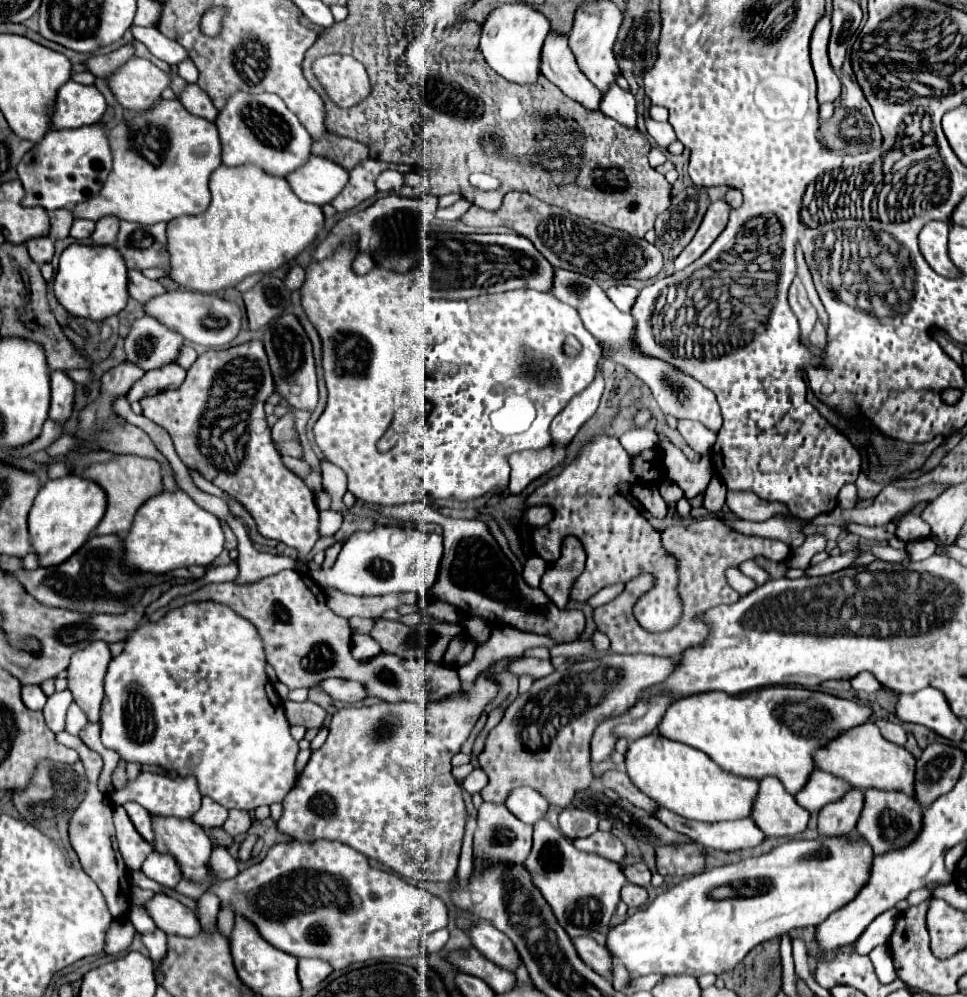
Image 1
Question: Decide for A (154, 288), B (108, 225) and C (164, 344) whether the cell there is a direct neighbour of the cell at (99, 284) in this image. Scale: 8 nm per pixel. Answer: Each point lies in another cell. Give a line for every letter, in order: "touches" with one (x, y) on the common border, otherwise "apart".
A: touches (127, 283)
B: touches (101, 244)
C: apart

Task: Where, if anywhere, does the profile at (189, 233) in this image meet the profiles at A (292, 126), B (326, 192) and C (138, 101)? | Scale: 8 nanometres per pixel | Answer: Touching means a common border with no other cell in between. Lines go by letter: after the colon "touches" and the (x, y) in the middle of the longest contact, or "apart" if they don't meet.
A: touches (254, 165)
B: touches (299, 196)
C: apart

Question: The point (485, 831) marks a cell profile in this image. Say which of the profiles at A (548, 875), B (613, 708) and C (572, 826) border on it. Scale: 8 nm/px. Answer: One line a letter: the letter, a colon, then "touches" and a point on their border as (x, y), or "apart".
A: touches (532, 843)
B: touches (493, 803)
C: apart

